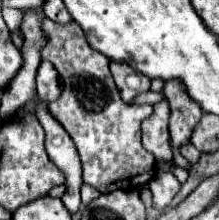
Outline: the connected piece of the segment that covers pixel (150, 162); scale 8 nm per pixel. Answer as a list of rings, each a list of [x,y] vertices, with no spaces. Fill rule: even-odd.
[[[46,17],[42,21],[42,31],[48,39],[44,45],[44,59],[52,61],[62,77],[62,95],[52,101],[48,109],[68,131],[80,153],[84,183],[96,187],[100,193],[120,189],[124,183],[126,189],[144,187],[154,177],[156,159],[150,151],[144,151],[140,123],[152,115],[152,105],[122,101],[108,69],[110,59],[88,45],[84,31],[74,21],[60,25]]]

